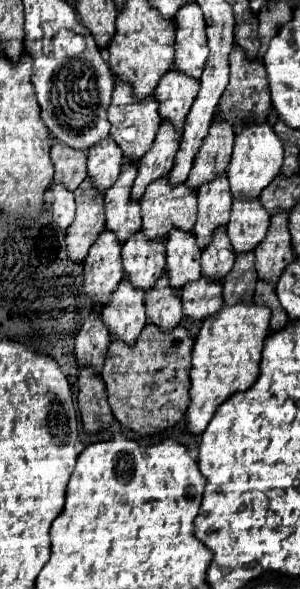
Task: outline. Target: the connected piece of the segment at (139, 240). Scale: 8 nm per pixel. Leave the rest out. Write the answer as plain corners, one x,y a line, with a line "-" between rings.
142,232
134,234
122,246
122,270
124,278
140,290
154,288
156,280
164,274
164,246
166,242
160,240
158,244
150,244

